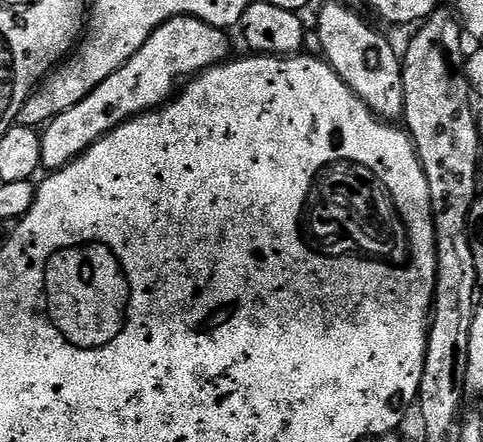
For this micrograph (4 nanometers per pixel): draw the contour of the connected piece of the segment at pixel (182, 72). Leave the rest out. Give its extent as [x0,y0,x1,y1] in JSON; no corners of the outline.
[41,16,230,172]

